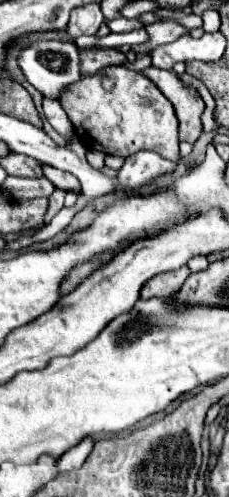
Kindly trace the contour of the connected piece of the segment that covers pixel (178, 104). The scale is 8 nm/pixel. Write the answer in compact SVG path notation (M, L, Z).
M151 65L143 73L171 101L179 122L179 134L191 137L191 143L194 144L203 132L201 113L205 109L205 103L201 95L193 87L179 81L173 71L163 71Z

